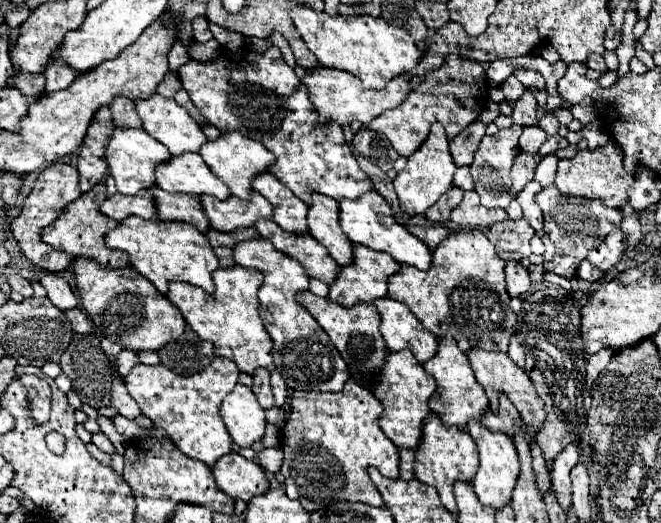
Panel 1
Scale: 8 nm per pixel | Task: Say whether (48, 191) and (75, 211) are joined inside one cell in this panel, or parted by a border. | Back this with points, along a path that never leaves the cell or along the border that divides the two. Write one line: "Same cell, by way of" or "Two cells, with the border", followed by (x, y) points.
Two cells, with the border (41, 235), (43, 229), (53, 223), (53, 221), (56, 221), (61, 211), (64, 211), (64, 208), (71, 201), (78, 199), (82, 193)

